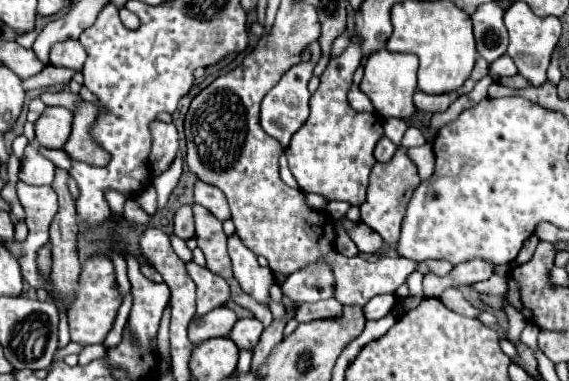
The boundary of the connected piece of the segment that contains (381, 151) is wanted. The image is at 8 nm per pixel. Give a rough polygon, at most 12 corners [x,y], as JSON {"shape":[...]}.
{"shape":[[382,137],[374,149],[378,163],[392,159],[396,145]]}

